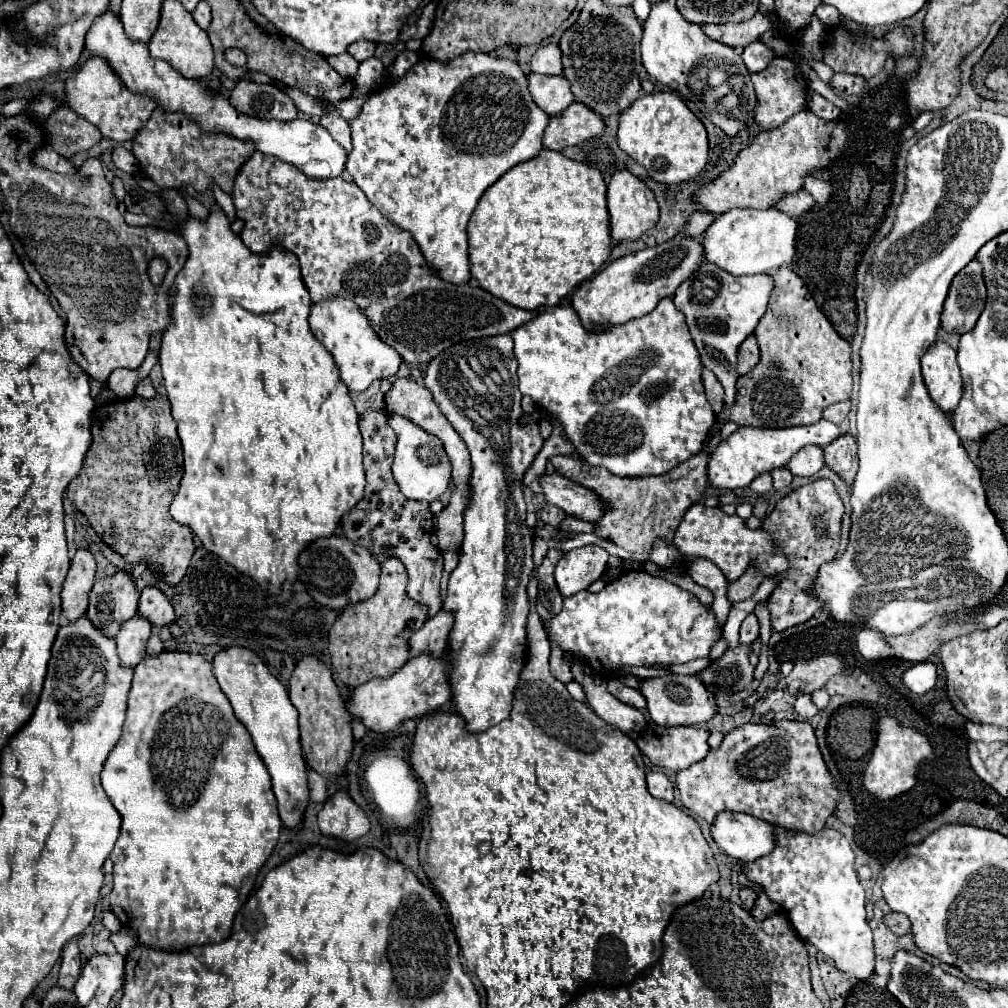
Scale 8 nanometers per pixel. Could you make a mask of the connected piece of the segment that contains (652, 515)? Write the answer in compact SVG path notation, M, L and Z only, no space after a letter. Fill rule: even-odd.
M705 450L701 454L691 456L687 462L675 466L667 474L643 478L621 478L611 474L607 468L587 466L587 462L583 462L577 456L553 456L551 464L561 476L571 478L573 482L585 488L596 490L597 494L609 504L607 514L593 522L596 525L595 533L632 553L649 552L657 536L667 538L671 542L683 514L695 502L701 502L705 498L705 490L709 484L707 478L709 452Z

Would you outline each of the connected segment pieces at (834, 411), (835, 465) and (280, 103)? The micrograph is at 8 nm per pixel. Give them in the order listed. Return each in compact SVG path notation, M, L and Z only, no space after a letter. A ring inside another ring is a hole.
M845 400L845 402L839 402L839 404L831 404L827 410L823 410L823 418L831 420L833 424L839 426L849 416L849 410L851 410L851 400Z
M843 434L825 446L825 464L835 470L847 484L857 474L857 442L853 434Z
M249 78L237 82L229 102L243 114L263 120L295 120L299 110L291 98L273 84L257 84Z

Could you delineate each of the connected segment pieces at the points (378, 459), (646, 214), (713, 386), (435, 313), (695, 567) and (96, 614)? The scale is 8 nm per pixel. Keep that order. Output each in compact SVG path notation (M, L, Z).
M385 408L365 410L359 416L359 430L363 434L363 466L367 474L365 494L355 508L345 512L341 520L341 532L357 546L367 548L379 560L399 558L409 574L407 594L419 604L429 606L429 616L439 612L443 600L439 596L439 580L443 572L441 550L433 546L433 514L427 502L415 502L399 492L399 484L393 478L393 454L395 454L395 432L389 426L389 414Z
M615 170L615 174L609 180L607 188L607 206L611 214L611 232L613 240L637 240L643 232L653 228L659 220L659 206L653 196L653 192L647 188L647 184L631 174L629 170Z
M703 368L703 384L707 390L709 404L713 406L715 414L719 414L723 410L723 386L721 386L719 378L715 378L715 374L711 374L711 370Z
M253 152L235 176L231 198L237 208L237 218L245 220L247 224L241 238L251 252L267 252L267 248L273 244L281 244L283 248L291 250L299 258L303 282L313 302L339 294L353 298L367 318L371 318L379 338L393 346L407 364L425 364L435 354L461 340L513 332L517 326L523 326L537 314L511 306L509 302L491 296L481 286L455 286L439 278L439 274L427 264L423 252L415 244L415 238L391 224L375 206L367 202L359 186L345 182L343 178L307 178L301 170L295 170L295 166L279 162L279 158Z
M695 556L691 558L691 564L687 568L687 574L701 586L709 588L715 596L711 608L715 608L715 614L721 622L727 620L727 614L731 610L731 602L727 598L727 588L729 588L729 580L725 578L725 574L707 558Z
M119 570L111 576L97 578L89 594L87 614L107 636L115 638L125 620L137 614L139 592L131 574Z

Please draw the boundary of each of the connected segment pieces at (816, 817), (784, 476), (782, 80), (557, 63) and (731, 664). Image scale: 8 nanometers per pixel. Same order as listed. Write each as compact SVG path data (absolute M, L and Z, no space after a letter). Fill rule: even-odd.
M797 720L745 724L731 730L719 750L711 750L703 762L681 770L675 782L683 804L709 824L721 812L745 812L805 834L823 830L841 798L811 724Z
M789 468L773 470L773 472L771 472L771 476L773 476L773 486L775 486L777 490L781 490L781 488L789 486L789 484L791 484L791 480L793 480L793 474L791 474L791 470L789 470Z
M777 56L771 62L771 66L767 66L761 72L751 74L751 80L753 80L757 102L759 102L759 106L755 108L755 122L763 130L775 130L777 126L785 124L793 114L806 108L806 81L803 80L803 74L799 72L799 68L791 64L789 58Z
M545 44L541 46L531 62L531 72L537 72L537 74L547 74L547 76L553 76L553 74L561 74L563 72L563 64L561 64L561 50L557 44Z
M753 643L739 644L737 648L727 650L723 658L709 664L703 672L699 672L707 690L711 690L715 696L745 690L753 682L753 666L749 662L751 650Z

